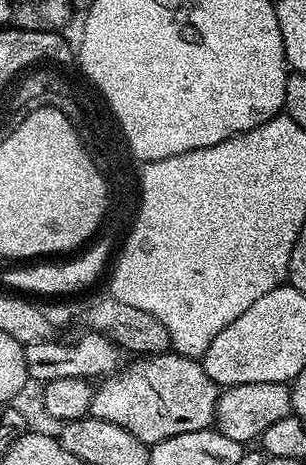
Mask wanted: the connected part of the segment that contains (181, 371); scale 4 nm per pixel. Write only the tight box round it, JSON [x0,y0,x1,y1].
[91,351,221,447]

